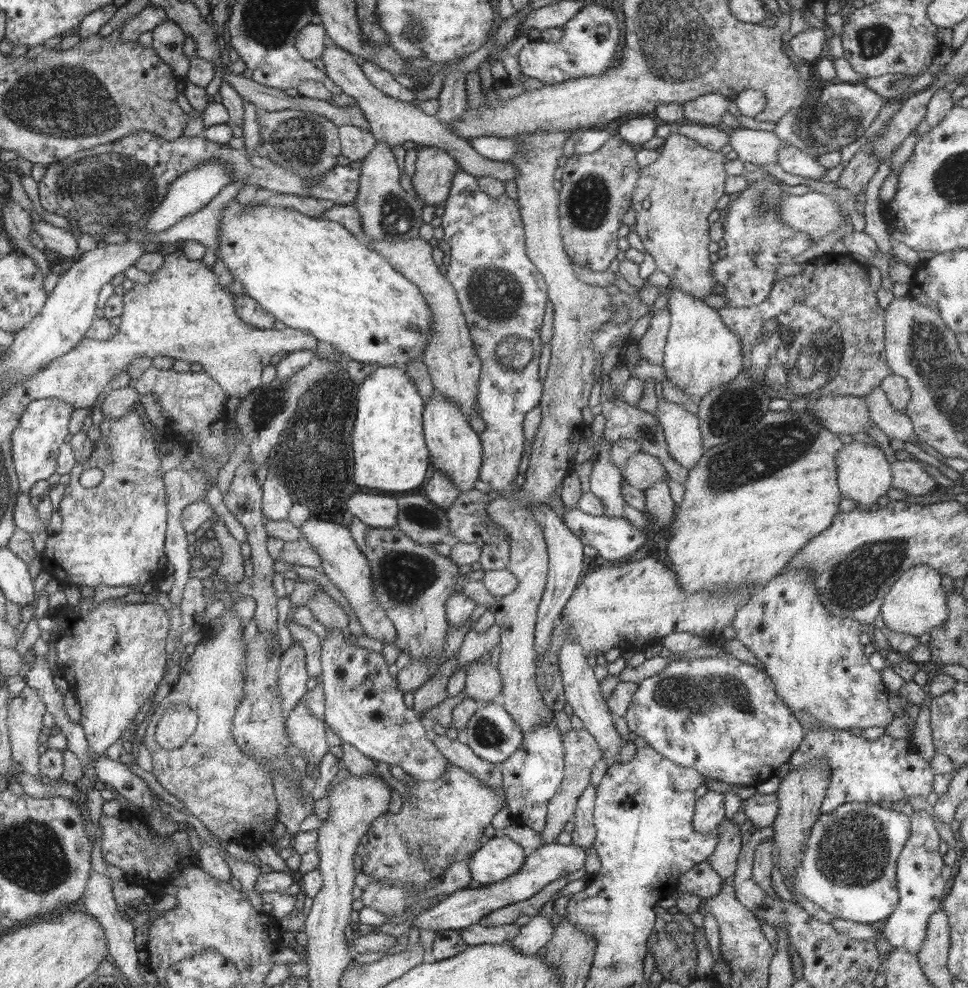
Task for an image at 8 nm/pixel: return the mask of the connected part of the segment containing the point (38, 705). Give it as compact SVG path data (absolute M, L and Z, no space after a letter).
M26 685L10 705L9 725L13 740L13 757L22 765L26 775L40 780L38 738L43 731L42 720L47 706L35 688Z

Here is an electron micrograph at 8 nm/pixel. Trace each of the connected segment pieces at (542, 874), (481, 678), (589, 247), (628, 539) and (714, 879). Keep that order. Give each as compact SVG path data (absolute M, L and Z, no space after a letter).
M545 844L527 854L526 862L519 873L513 874L512 877L508 877L504 881L483 885L483 887L458 889L447 895L439 904L430 907L424 914L420 914L418 918L414 918L412 928L420 929L420 933L425 930L460 931L460 929L478 923L489 912L522 900L528 900L540 892L546 884L554 882L557 878L566 878L570 873L582 869L585 866L586 857L586 849L580 849L576 845Z
M478 659L466 666L464 691L466 691L468 698L473 698L480 704L487 704L503 692L503 675L491 665L490 661L486 663L476 663L476 661Z
M618 135L610 137L589 155L570 156L564 164L557 211L564 250L575 264L602 272L618 256L616 232L622 224L622 216L630 208L630 198L638 188L641 173L638 165L638 147Z
M575 506L574 508L565 508L566 523L565 525L577 534L583 541L584 545L590 545L598 550L598 561L620 565L628 563L630 556L640 550L649 539L643 530L634 527L626 517L606 518L602 516L592 516Z
M700 862L695 869L688 870L680 876L677 882L677 890L681 892L693 892L702 899L710 898L720 892L723 886L723 878L708 862Z

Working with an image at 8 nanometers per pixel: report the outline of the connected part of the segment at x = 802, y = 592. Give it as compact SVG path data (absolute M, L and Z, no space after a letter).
M786 568L749 596L746 603L741 603L732 624L736 629L736 639L760 660L765 673L775 682L779 697L790 707L807 733L815 724L846 731L871 726L889 728L894 716L888 708L888 696L880 672L868 664L868 656L860 644L859 636L866 628L858 621L832 616L820 602L819 592L811 570Z

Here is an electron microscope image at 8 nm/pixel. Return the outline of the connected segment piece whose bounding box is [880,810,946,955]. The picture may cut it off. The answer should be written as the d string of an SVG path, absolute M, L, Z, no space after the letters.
M914 810L910 817L910 838L896 862L899 903L891 917L880 924L886 941L915 955L926 940L930 916L940 910L946 896L946 879L941 875L945 863L939 850L940 840L932 817L925 811Z

